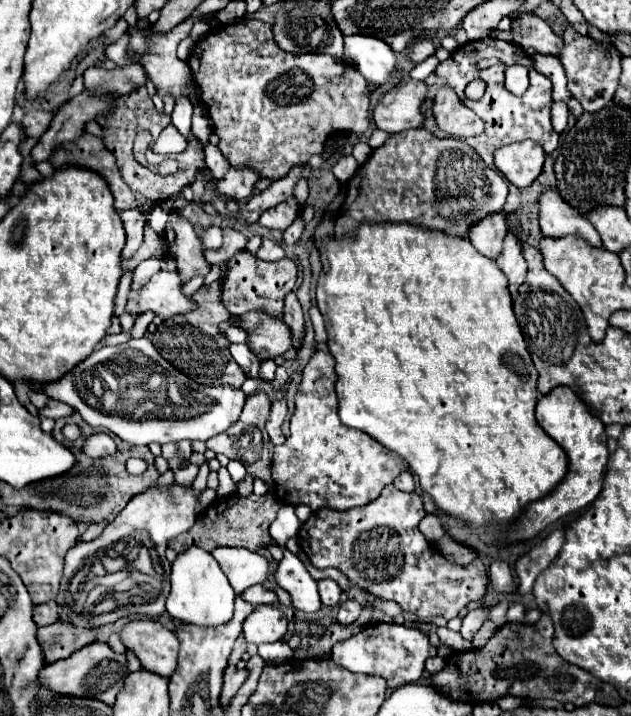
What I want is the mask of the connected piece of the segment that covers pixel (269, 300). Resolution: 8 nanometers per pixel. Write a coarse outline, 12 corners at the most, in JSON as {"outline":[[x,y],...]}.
{"outline":[[240,251],[228,263],[222,303],[232,315],[282,319],[296,263]]}

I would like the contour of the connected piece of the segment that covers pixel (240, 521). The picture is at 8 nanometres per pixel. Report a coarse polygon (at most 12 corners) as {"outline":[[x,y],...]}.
{"outline":[[218,497],[168,545],[244,547],[274,543],[274,497]]}

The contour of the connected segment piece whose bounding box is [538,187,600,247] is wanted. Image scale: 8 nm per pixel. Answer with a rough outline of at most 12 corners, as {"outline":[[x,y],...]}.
{"outline":[[550,187],[538,195],[546,237],[584,237],[600,247],[598,231]]}

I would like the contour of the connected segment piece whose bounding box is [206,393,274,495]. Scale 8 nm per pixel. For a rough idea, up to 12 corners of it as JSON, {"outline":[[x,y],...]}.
{"outline":[[266,393],[246,399],[240,419],[206,441],[268,483]]}

